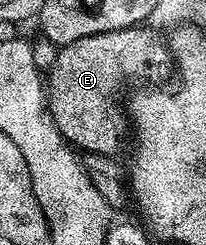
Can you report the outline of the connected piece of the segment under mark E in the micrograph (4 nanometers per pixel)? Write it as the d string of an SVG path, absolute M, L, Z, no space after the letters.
M139 24L126 30L84 36L61 47L57 53L44 86L50 119L71 147L82 152L113 155L118 146L118 130L110 119L110 101L122 78L133 74L142 78L169 66L171 69L172 57L165 39L149 25Z

